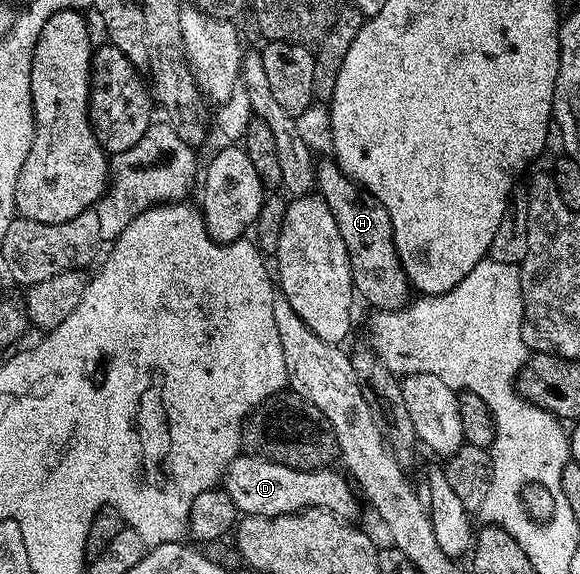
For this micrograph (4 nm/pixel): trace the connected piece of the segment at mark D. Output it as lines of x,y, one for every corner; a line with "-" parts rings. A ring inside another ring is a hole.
240,455
226,469
224,488
239,514
247,517
278,517
282,513
299,513
301,509
327,509
343,519
354,519
358,513
359,494
341,472
334,471
330,467
300,471
263,457

